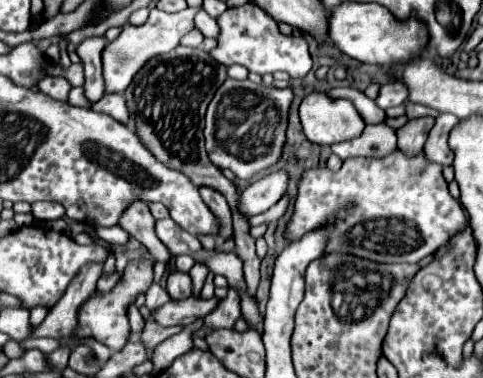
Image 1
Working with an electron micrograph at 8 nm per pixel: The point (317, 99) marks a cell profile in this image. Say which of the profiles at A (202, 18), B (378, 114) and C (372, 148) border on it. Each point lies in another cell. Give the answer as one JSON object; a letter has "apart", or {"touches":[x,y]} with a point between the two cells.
{"A":"apart","B":{"touches":[350,101]},"C":{"touches":[351,138]}}

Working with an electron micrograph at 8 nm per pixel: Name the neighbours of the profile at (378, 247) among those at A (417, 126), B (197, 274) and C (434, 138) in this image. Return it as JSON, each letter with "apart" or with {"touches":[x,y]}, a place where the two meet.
{"A":{"touches":[406,155]},"B":"apart","C":{"touches":[430,161]}}

